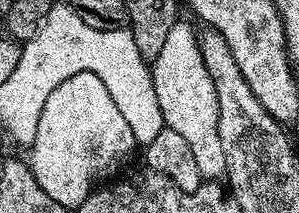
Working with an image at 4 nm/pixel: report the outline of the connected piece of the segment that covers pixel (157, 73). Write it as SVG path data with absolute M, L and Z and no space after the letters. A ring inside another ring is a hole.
M176 22L173 30L169 30L165 46L161 46L161 54L157 54L150 65L153 90L157 90L164 125L185 137L185 142L193 149L193 158L201 169L204 181L215 182L227 174L225 150L221 150L221 134L217 130L217 90L209 70L205 68L205 58L201 58L196 29L183 23Z

